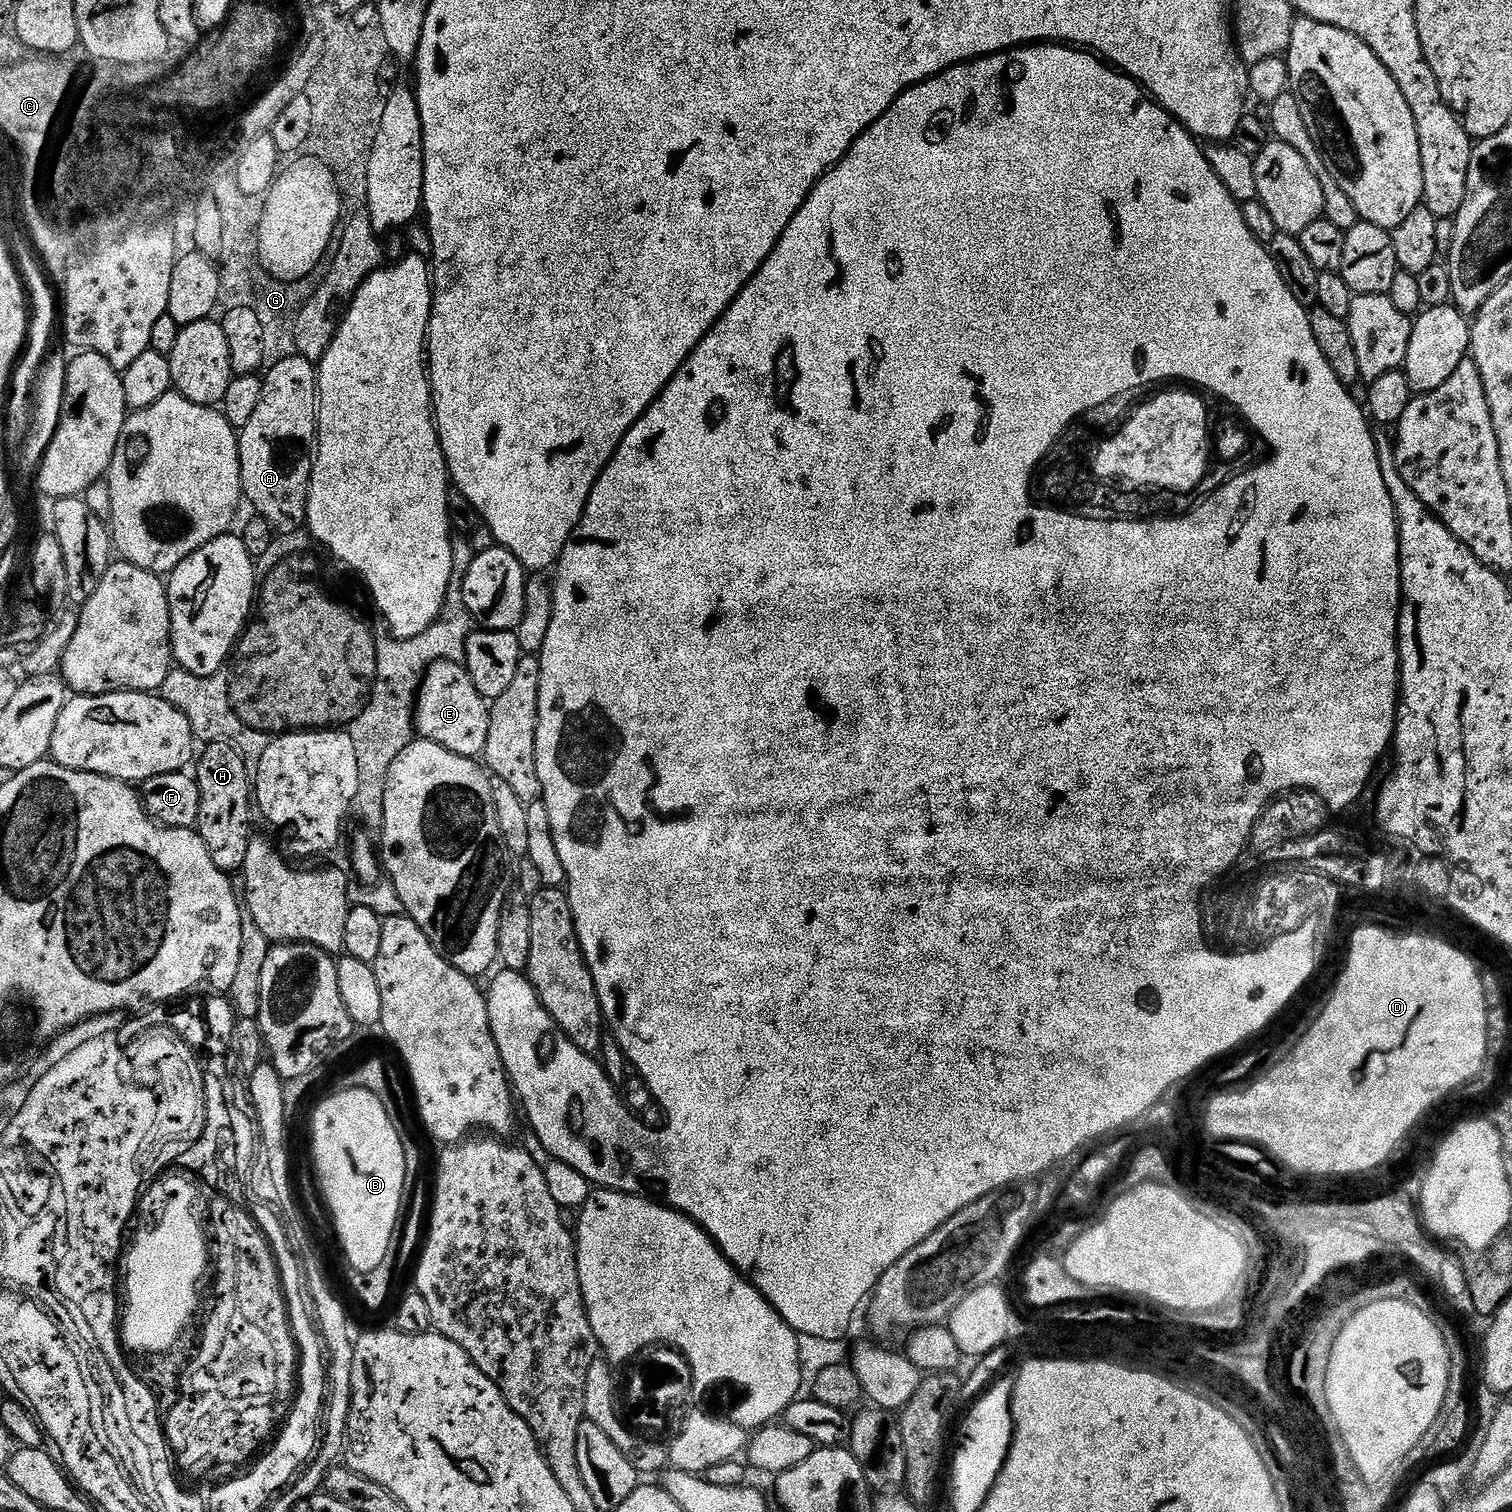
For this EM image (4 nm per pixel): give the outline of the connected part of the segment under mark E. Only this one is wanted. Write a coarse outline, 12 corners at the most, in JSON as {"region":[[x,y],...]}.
{"region":[[436,661],[417,697],[421,739],[483,755],[489,703],[465,665]]}

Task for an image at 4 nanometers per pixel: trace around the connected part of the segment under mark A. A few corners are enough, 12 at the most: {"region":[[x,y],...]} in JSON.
{"region":[[318,368],[263,377],[239,429],[242,496],[277,533],[308,518]]}

